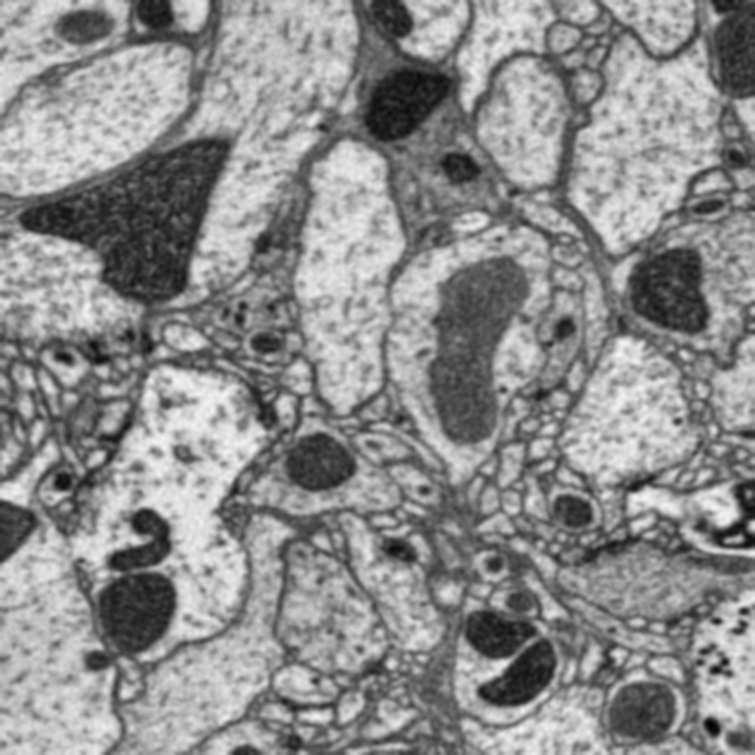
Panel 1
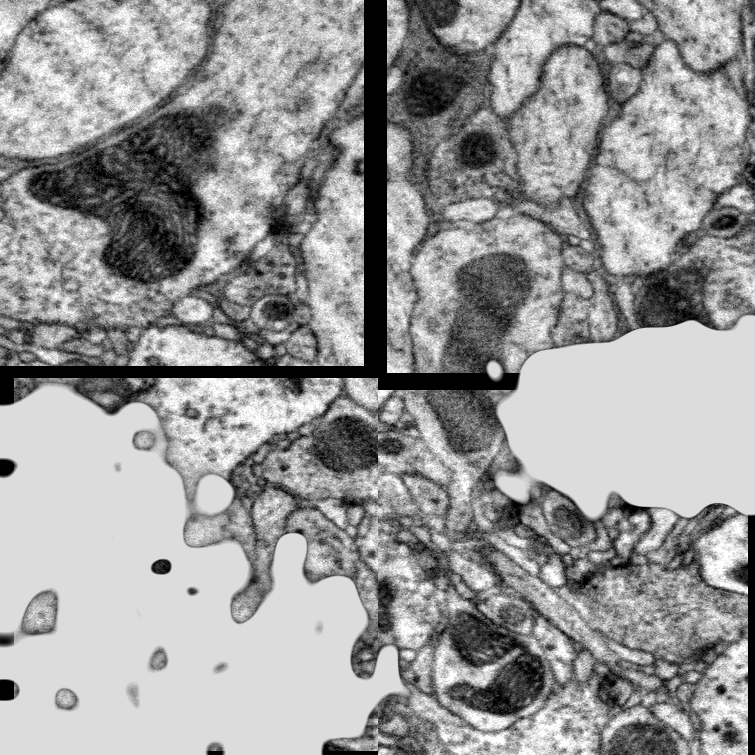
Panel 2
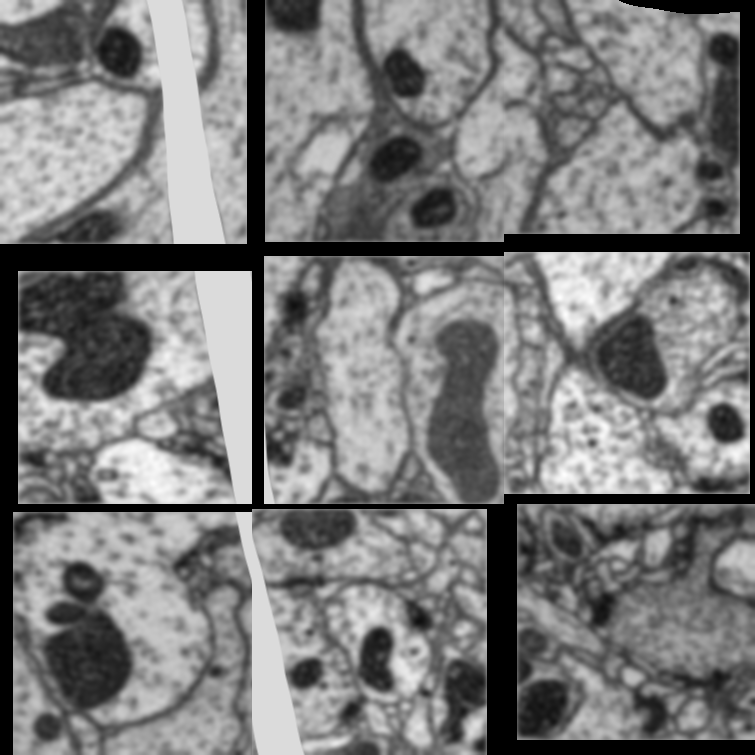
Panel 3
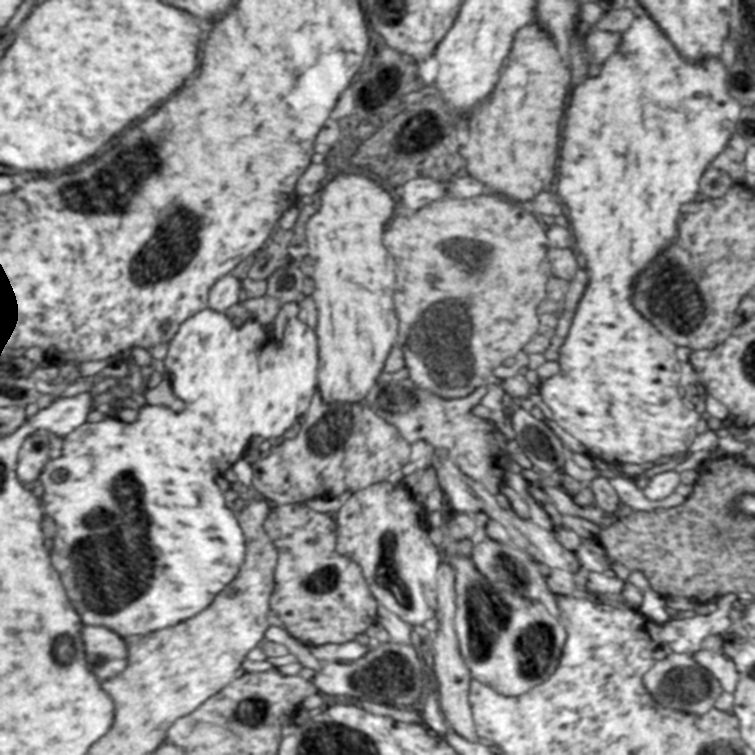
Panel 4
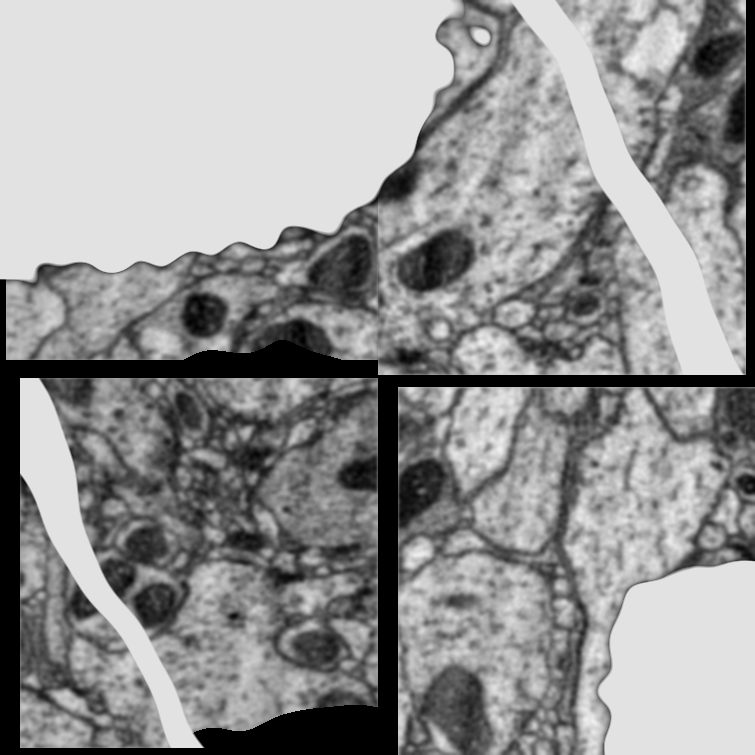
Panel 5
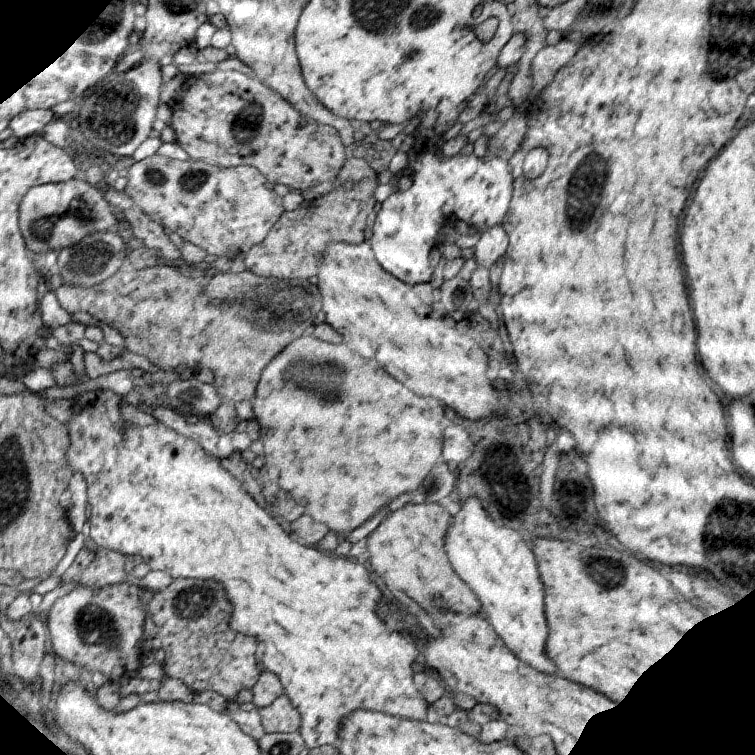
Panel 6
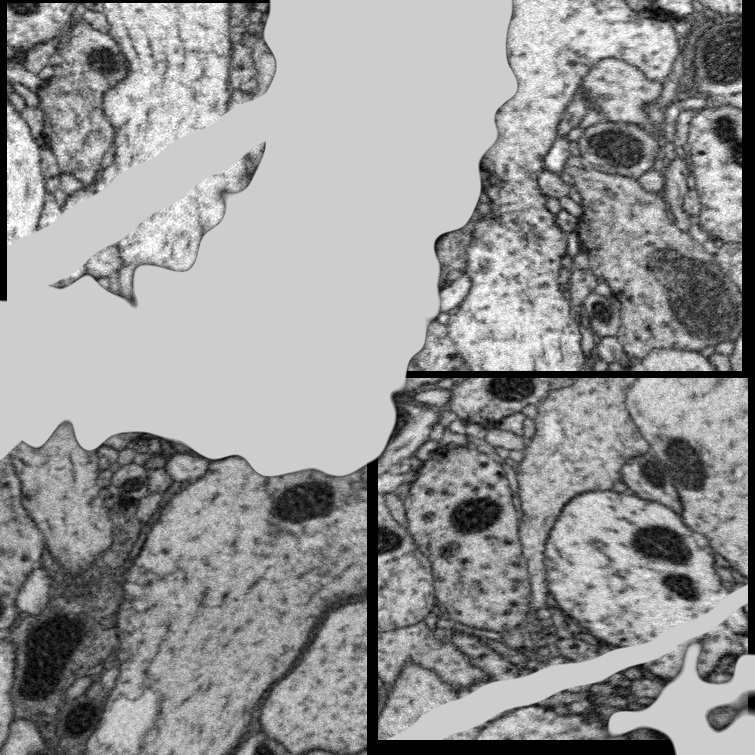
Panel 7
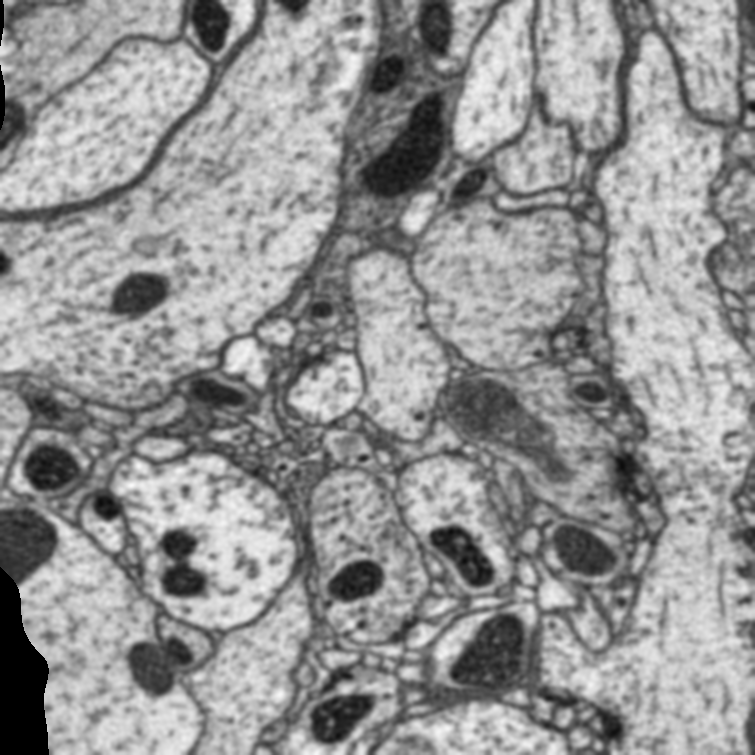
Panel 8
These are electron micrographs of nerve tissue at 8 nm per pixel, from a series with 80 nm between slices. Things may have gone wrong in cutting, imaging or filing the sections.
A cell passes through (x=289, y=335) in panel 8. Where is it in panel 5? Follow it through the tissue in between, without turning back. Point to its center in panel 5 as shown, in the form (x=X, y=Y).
(x=513, y=314)

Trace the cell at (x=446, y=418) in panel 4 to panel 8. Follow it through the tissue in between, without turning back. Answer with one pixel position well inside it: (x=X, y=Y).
(x=521, y=415)

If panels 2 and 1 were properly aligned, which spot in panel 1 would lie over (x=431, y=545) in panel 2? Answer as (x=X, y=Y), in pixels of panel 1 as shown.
(x=435, y=544)

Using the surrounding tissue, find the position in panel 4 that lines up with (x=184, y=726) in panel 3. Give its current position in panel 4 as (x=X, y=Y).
(x=214, y=624)

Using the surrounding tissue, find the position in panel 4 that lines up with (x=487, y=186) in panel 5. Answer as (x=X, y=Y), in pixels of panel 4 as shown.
(x=198, y=183)

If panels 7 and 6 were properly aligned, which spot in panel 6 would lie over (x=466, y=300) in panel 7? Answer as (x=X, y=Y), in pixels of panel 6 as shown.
(x=87, y=507)

